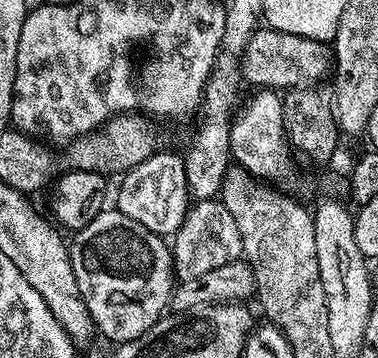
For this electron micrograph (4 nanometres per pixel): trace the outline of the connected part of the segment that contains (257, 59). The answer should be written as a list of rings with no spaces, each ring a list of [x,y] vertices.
[[[264,25],[250,37],[240,56],[240,73],[245,84],[257,83],[255,86],[260,89],[316,85],[324,75],[324,59],[331,60],[333,55],[333,48],[327,43],[319,43],[310,37],[298,37],[294,33],[282,33]]]

